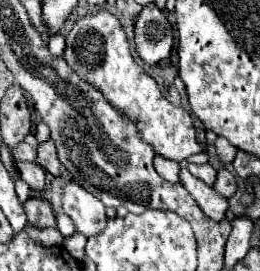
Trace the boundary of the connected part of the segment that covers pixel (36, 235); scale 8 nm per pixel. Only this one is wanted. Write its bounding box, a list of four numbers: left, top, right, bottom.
[23,224,63,246]

